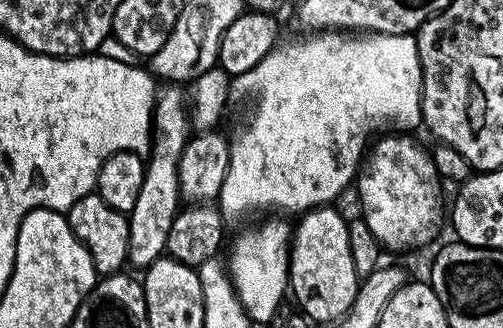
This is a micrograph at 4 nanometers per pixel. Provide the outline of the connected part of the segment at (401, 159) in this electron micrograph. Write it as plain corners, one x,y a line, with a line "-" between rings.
381,136
381,141
371,146
354,182
354,190
360,196
362,220
374,231
374,239
385,250
404,253
430,244
439,235
440,228
443,225
445,228
446,201
444,205
440,194
442,179
434,167
431,152
412,138
415,136
396,136
400,137

